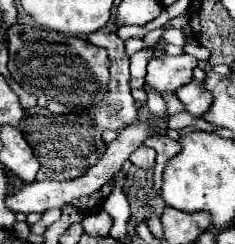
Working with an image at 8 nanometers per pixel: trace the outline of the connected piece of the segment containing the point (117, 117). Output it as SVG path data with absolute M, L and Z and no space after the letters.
M113 17L107 23L107 27L101 29L101 33L97 31L97 33L89 35L89 41L93 45L105 47L109 53L111 79L107 83L105 99L91 109L65 113L65 115L55 115L55 113L47 111L45 107L33 107L33 109L25 111L25 115L19 123L19 129L25 137L25 141L31 145L31 149L37 155L37 161L41 165L37 179L69 181L69 179L81 177L83 171L93 167L93 163L97 163L97 159L105 153L105 143L101 139L103 131L105 129L115 129L115 131L123 129L137 119L135 99L133 99L131 89L129 89L129 79L131 79L129 77L129 57L125 55L123 41L115 33L109 33L111 27L113 27Z

